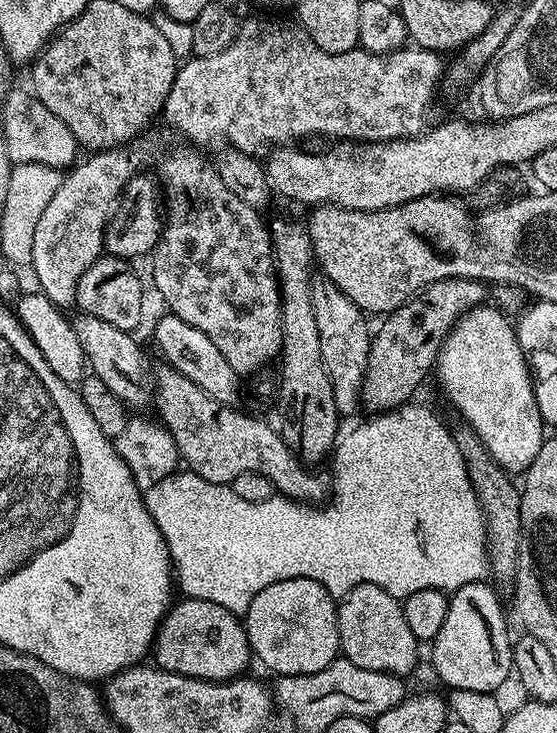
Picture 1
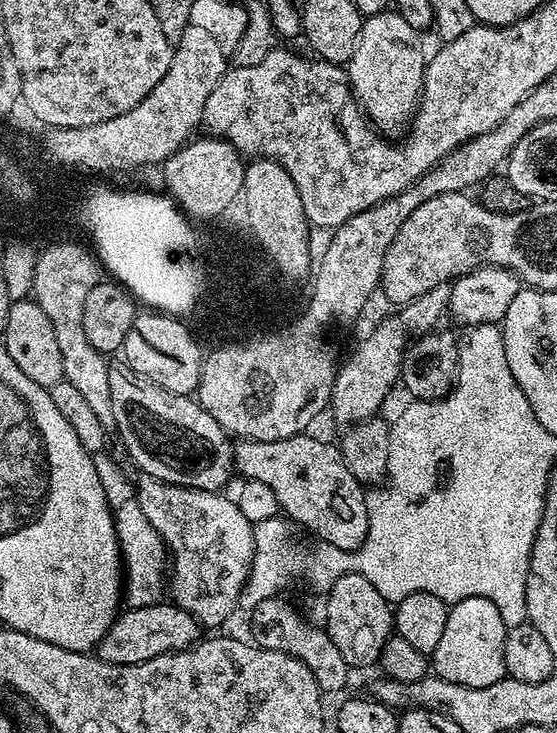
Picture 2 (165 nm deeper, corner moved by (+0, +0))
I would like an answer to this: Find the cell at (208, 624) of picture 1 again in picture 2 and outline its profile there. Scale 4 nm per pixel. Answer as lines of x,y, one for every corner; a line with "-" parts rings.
161,602
148,607
128,608
119,613
110,630
97,644
96,654
112,665
138,665
150,658
160,657
163,653
191,648
201,636
201,625
192,615
171,602

